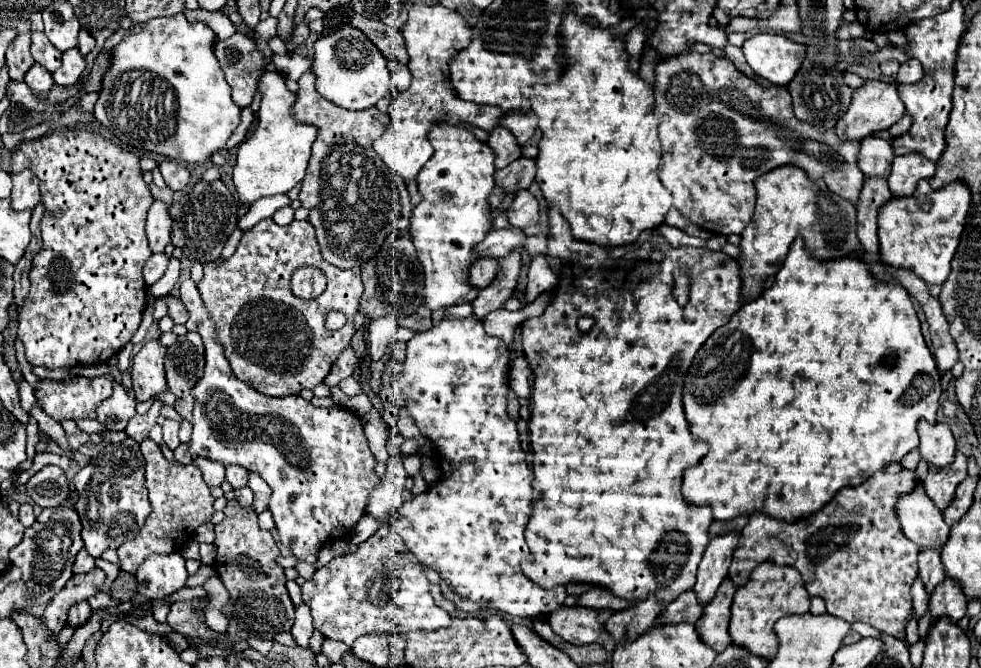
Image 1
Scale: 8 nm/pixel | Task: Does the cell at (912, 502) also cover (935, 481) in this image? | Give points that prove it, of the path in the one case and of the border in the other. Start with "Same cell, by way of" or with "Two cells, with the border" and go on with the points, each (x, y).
Two cells, with the border (922, 482), (923, 489), (924, 492), (927, 494), (927, 497), (931, 501), (933, 501), (935, 507), (937, 507), (939, 511), (943, 512)

